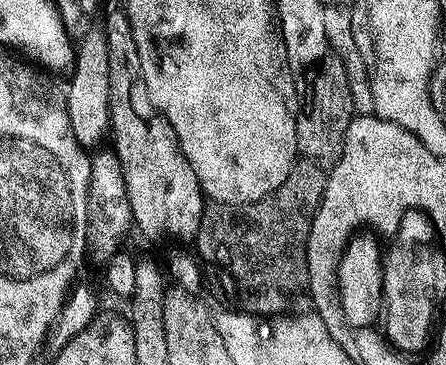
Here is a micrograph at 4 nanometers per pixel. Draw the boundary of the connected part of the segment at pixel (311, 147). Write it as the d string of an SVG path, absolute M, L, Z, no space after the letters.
M327 53L319 63L309 68L306 77L306 91L304 87L296 112L298 155L314 163L333 165L342 155L348 125L356 114L352 105L352 93L348 89L348 69L344 69L344 61L340 61L338 55Z

